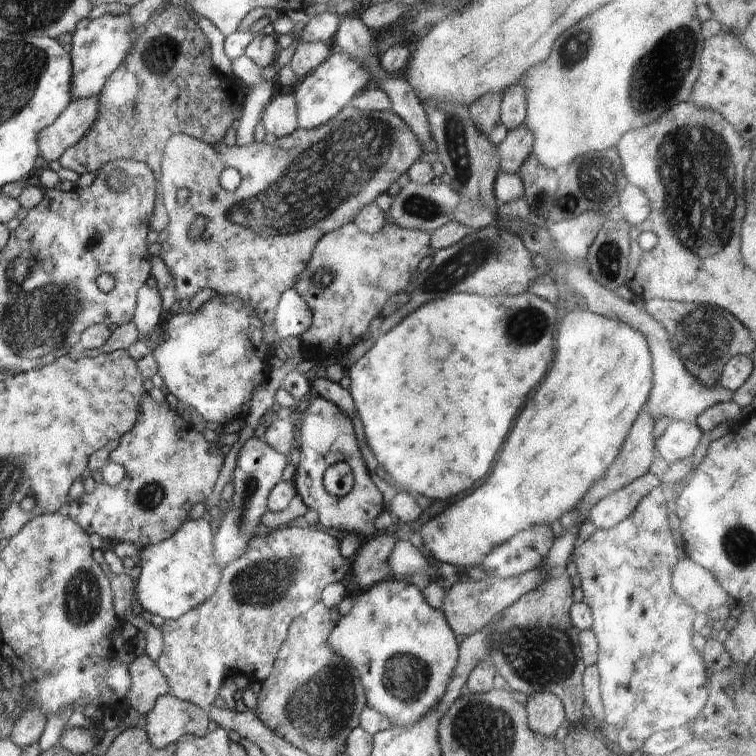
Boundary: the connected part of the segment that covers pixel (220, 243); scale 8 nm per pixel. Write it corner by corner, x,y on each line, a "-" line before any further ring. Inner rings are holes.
352,105
344,107
336,116
334,116
334,118
331,118
328,122
321,124
319,127
308,130
298,128
292,132
292,134
277,138
272,144
263,140
260,142
252,141
252,144
249,144
248,146
227,146
224,145
223,142
211,145
186,133
174,134
174,136
170,137
170,140
166,143
163,150
161,177
158,181
158,194
163,198
163,203
167,210
167,215
169,216
169,223
166,228
168,238
166,242
161,244
159,256
174,277
174,296
176,300
180,302
181,300
184,300
184,298
190,298
192,294
196,294
203,288
210,288
210,290
215,290
218,296
224,296
224,298
228,296
239,298
239,301
244,301
253,308
253,311
257,314
260,322
272,325
281,294
284,293
286,289
294,287
296,282
298,282
302,271
306,268
306,265
312,258
313,248
318,240
326,233
352,223
357,217
359,210
362,210
369,202
374,201
378,194
386,192
388,186
393,182
396,182
402,174
407,172
410,165
415,163
423,153
423,146
421,145
419,138
397,114
394,114
392,111
367,111
364,109
357,109
-
230,167
236,168
242,179
240,186
234,191
227,191
226,189
222,189
219,185
220,173
225,168
-
183,186
188,188
191,194
188,202
186,202
184,206
179,206
178,203
176,203
176,192
-
196,217
204,217
207,220
207,223
202,238
193,241
188,238
188,229

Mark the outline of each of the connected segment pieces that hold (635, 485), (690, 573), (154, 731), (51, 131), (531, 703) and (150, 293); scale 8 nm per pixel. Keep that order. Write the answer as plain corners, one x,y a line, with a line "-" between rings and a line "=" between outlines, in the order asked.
646,473
630,484
615,490
607,497
601,498
591,509
589,522
596,529
609,529
622,522
634,512
639,501
642,500
653,488
660,486
658,475
=
682,557
671,572
674,592
686,601
695,612
708,612
731,602
729,594
714,575
690,557
=
170,694
158,697
145,718
144,730
154,748
163,749
186,735
203,737
208,732
206,712
194,703
=
98,96
74,97
65,112
42,130
38,142
46,167
50,162
59,160
67,148
74,146
87,134
97,117
98,109
=
536,691
527,697
528,726
538,734
552,736
567,719
565,706
550,691
=
142,285
137,294
136,308
132,322
139,330
141,338
153,340
153,333
162,317
162,298
156,285

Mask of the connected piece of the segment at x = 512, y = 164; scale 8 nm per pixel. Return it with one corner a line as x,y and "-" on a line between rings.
522,123
507,132
506,138
497,146
499,168
504,173
517,173
522,163
533,152
534,135

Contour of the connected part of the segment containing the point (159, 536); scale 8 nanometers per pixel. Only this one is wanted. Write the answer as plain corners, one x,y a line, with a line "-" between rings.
149,394
142,397
137,420
132,430
119,438
118,447
109,452
109,462
118,462
125,468
123,480
110,486
94,474
97,482
93,492
84,492
78,503
67,504
64,512
78,523
87,535
98,533
104,540
118,543
131,542
141,548
157,545
170,538
188,518
188,512
197,502
205,503
212,494
212,489
222,468
225,454
220,445
206,440
202,433
196,431
193,424
185,422
180,414
166,401
155,402

